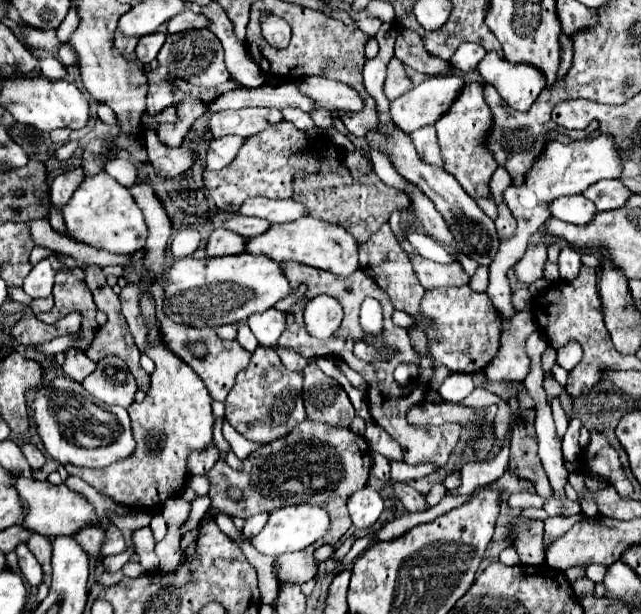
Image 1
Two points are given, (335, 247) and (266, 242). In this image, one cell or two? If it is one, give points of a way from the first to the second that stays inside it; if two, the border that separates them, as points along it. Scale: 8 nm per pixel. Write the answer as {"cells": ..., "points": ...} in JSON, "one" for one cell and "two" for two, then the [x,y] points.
{"cells":"one","points":[[330,249]]}

